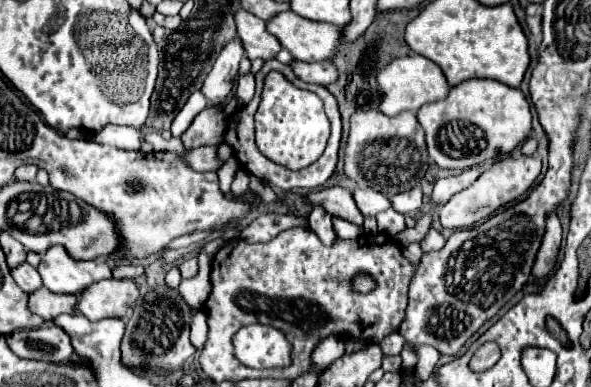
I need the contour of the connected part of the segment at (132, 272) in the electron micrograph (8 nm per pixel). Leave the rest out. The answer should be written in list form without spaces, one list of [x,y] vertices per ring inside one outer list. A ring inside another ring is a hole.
[[[121,264],[111,268],[113,278],[137,278],[143,276],[143,266],[133,266],[133,264]]]

